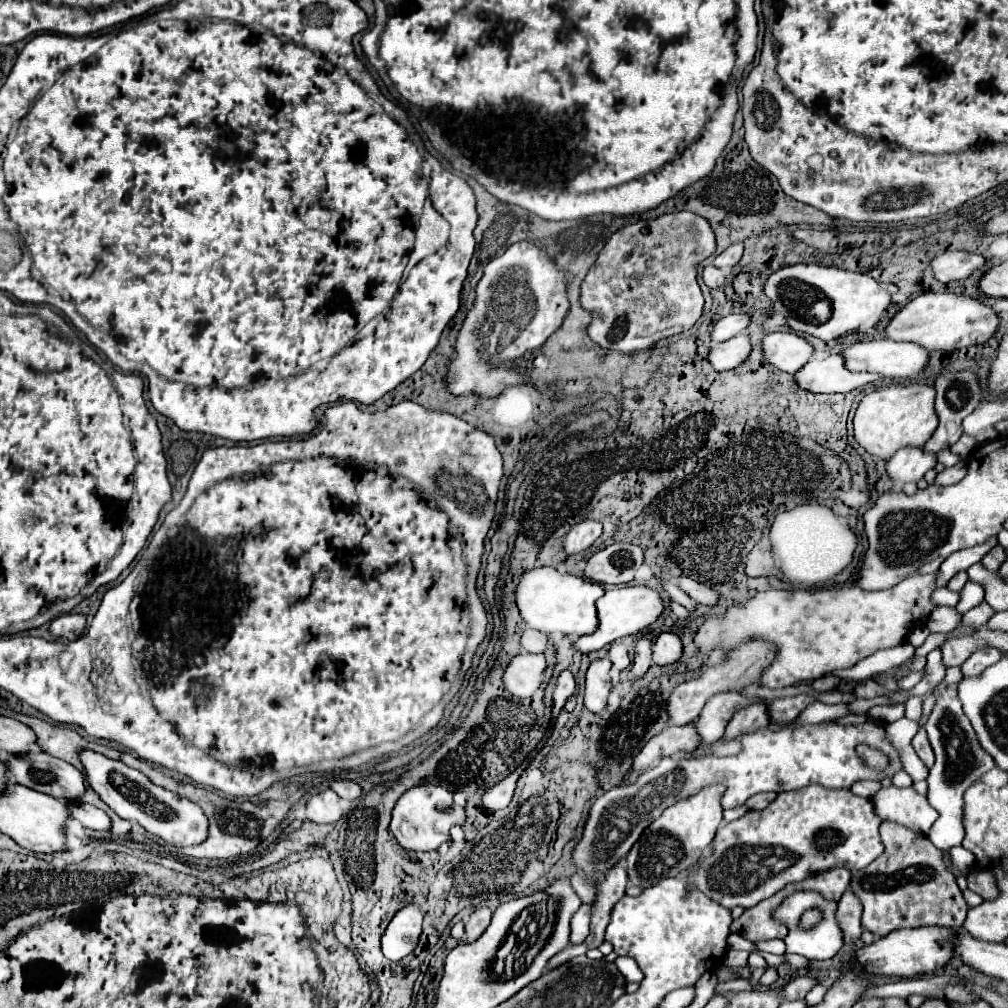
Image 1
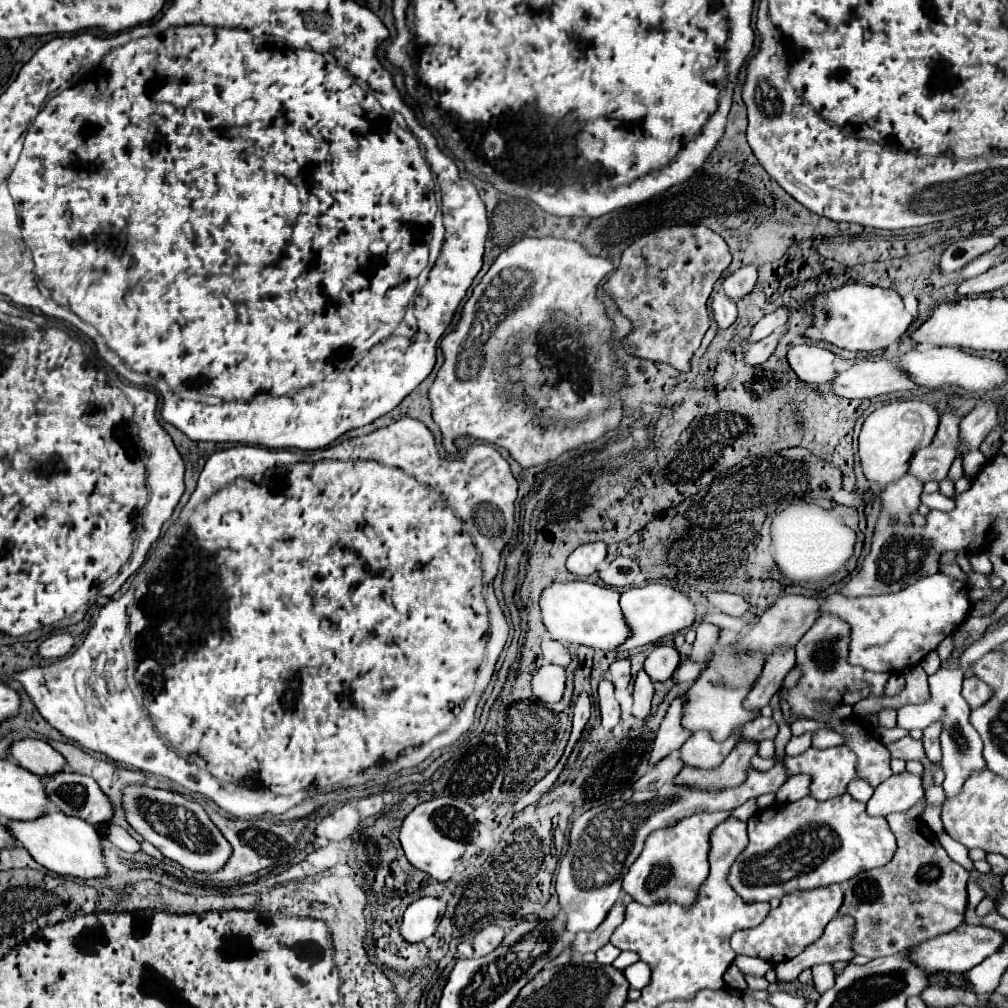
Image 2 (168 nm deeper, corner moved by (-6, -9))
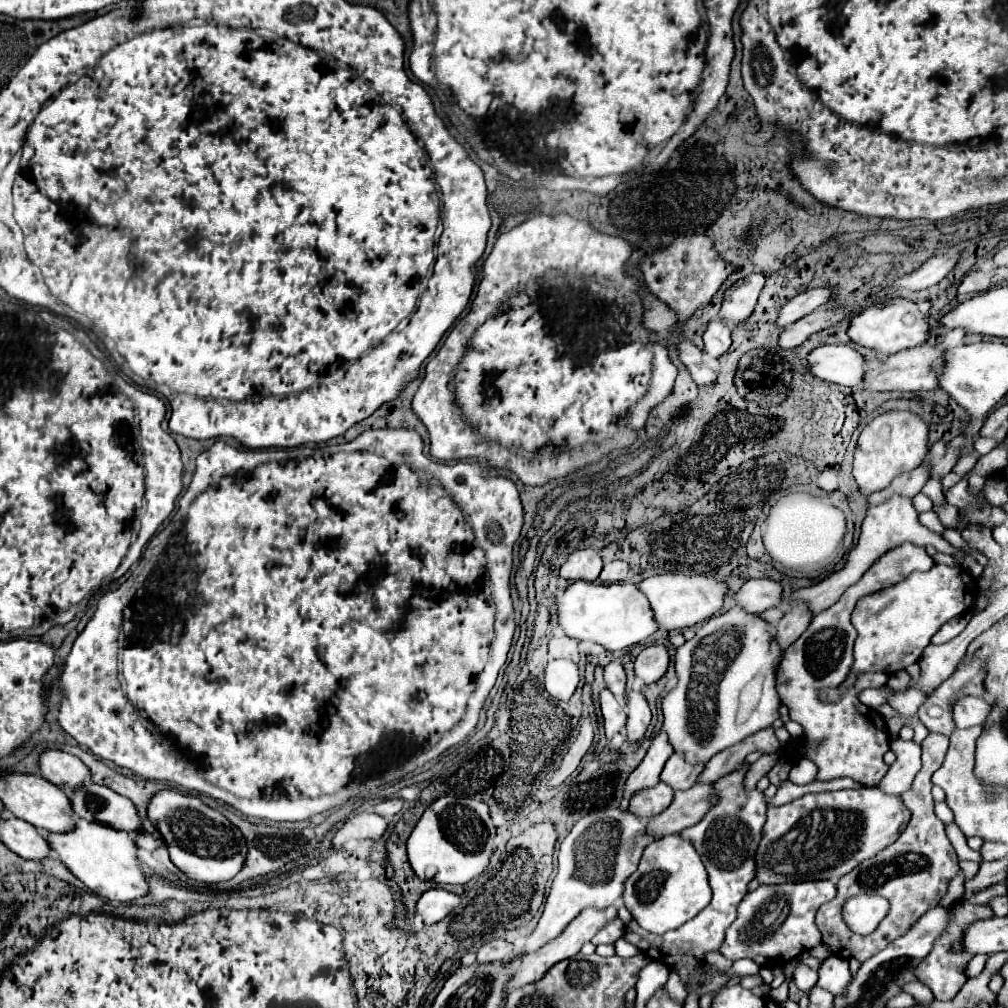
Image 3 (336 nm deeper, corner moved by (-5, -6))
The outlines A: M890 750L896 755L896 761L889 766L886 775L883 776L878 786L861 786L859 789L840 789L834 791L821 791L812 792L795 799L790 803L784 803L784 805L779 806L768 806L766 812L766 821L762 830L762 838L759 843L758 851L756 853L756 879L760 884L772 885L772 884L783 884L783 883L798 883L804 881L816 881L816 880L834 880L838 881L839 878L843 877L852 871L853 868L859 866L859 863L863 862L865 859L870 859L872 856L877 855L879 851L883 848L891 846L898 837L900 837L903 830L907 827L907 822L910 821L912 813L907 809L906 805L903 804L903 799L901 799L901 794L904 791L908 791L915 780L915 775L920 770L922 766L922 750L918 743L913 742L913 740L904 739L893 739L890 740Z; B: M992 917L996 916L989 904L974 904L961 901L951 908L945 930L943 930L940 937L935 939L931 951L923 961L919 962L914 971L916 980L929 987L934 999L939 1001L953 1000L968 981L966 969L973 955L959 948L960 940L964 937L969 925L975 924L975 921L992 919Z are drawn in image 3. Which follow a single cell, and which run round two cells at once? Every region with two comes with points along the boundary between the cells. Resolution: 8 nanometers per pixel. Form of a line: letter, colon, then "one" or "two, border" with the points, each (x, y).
A: two, border (878, 785), (889, 794), (899, 796)
B: one

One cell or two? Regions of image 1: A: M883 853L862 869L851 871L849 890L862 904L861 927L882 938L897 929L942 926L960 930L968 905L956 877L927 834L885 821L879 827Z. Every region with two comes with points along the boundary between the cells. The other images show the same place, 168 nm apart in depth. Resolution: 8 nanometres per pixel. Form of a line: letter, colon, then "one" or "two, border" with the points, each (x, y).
A: one

